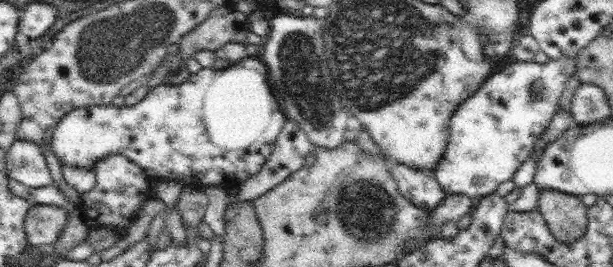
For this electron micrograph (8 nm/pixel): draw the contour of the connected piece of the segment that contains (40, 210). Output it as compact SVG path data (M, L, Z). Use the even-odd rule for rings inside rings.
M32 204L25 216L25 231L30 245L51 245L62 234L69 217L64 207Z

